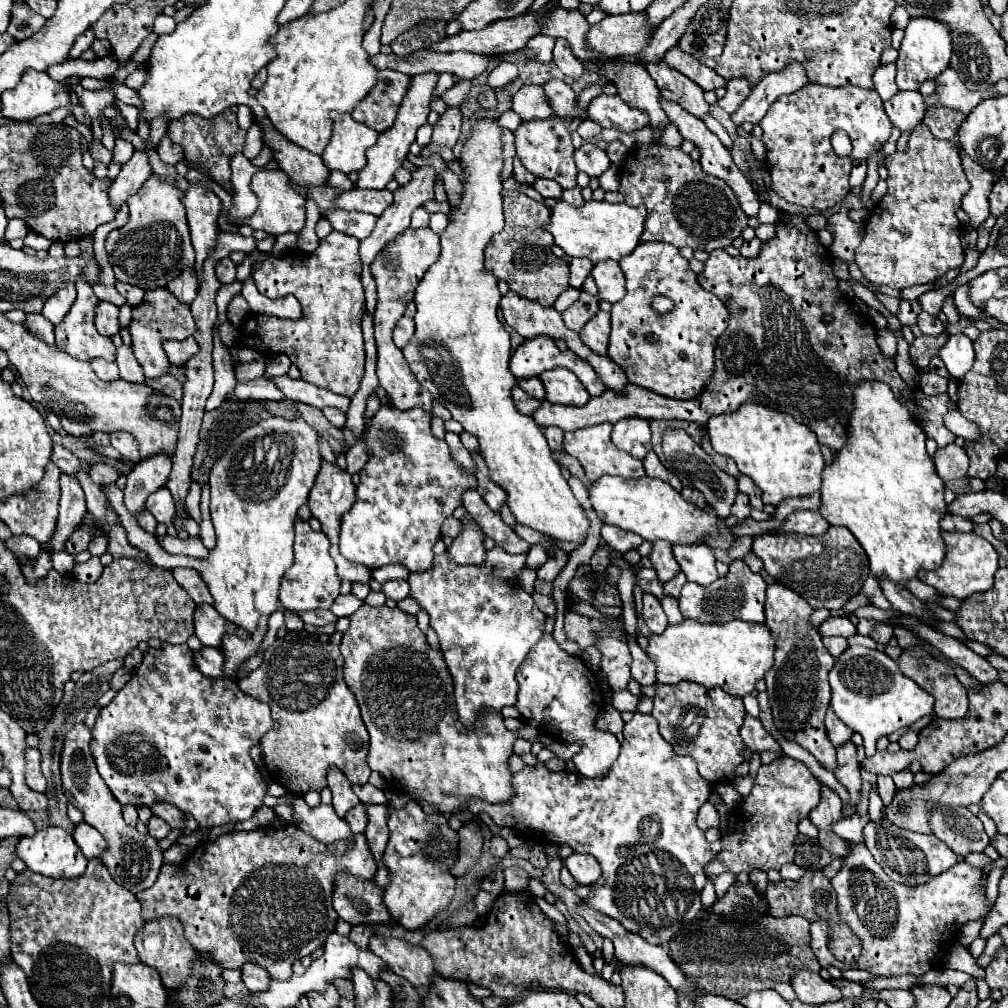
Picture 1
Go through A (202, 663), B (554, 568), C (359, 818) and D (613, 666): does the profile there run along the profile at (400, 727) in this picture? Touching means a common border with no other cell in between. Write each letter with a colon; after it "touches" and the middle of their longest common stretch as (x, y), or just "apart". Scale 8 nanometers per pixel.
A: apart
B: apart
C: apart
D: apart

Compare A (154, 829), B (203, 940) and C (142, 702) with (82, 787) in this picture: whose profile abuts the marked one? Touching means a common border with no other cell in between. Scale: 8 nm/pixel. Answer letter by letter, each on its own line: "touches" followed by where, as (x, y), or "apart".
A: touches (153, 837)
B: touches (153, 883)
C: touches (99, 773)

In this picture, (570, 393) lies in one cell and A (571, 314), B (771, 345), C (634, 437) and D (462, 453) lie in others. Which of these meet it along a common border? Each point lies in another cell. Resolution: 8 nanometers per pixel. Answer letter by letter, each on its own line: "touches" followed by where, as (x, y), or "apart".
A: apart
B: touches (568, 404)
C: apart
D: apart

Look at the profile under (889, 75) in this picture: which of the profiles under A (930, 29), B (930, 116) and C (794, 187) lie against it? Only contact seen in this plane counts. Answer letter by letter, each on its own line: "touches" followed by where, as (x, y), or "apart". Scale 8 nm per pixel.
A: touches (896, 76)
B: apart
C: touches (878, 94)

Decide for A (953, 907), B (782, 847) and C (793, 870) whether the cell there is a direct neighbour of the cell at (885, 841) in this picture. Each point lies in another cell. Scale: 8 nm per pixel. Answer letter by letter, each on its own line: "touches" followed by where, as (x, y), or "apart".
A: touches (897, 881)
B: apart
C: apart

